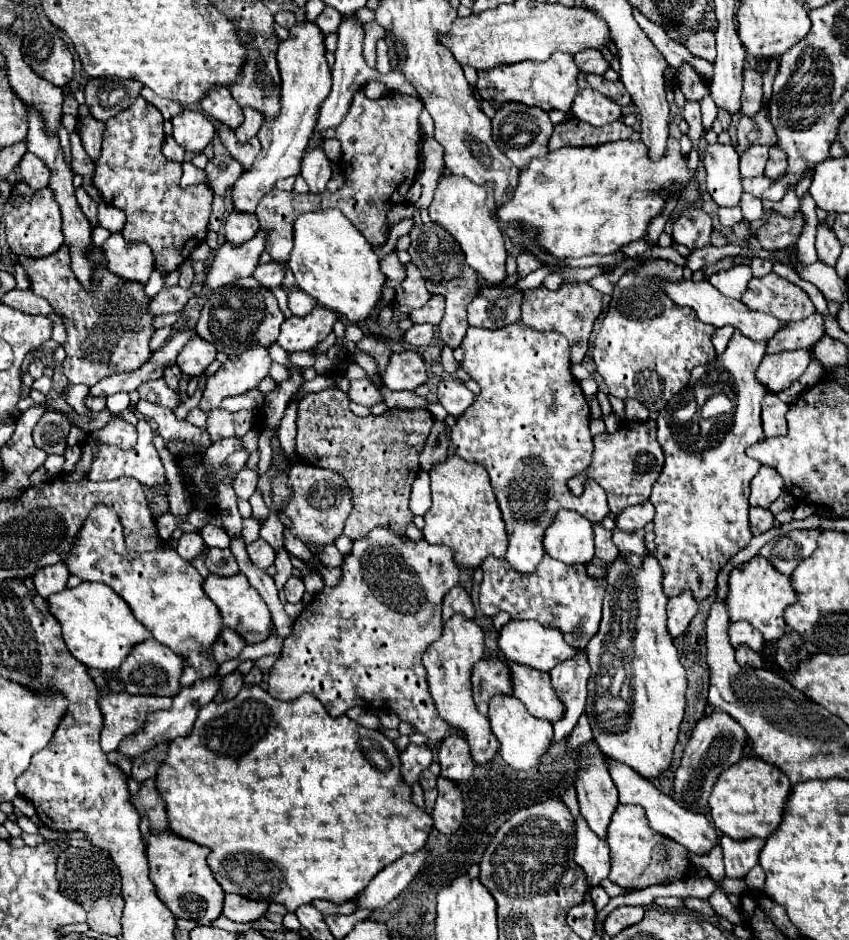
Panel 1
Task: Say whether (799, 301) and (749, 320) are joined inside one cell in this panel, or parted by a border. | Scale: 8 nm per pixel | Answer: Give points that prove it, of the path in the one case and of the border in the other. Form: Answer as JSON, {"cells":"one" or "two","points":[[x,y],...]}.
{"cells":"two","points":[[741,300],[750,309],[773,315],[776,319],[782,320],[783,324]]}

